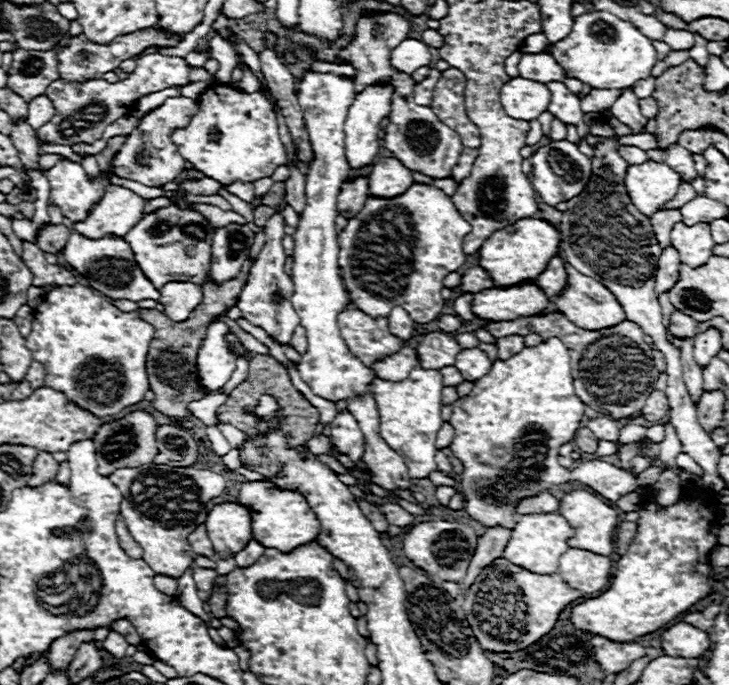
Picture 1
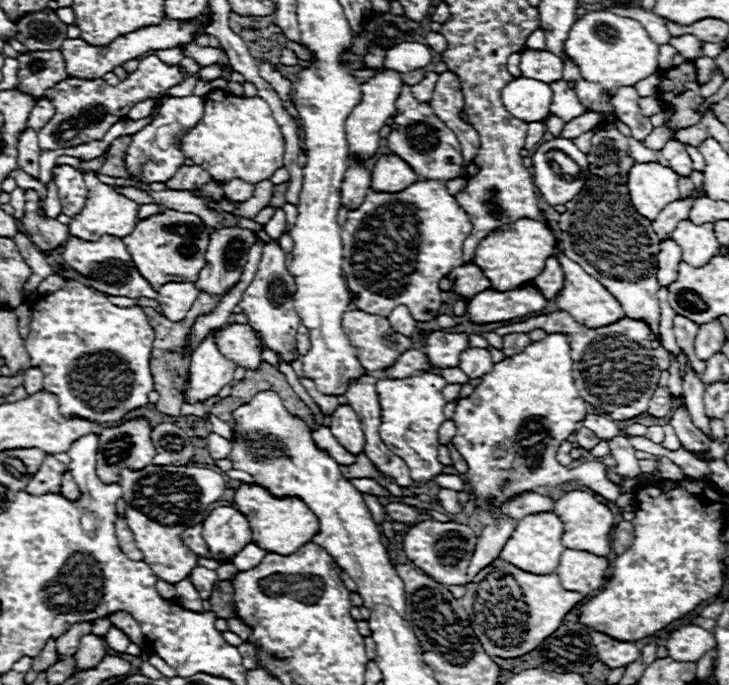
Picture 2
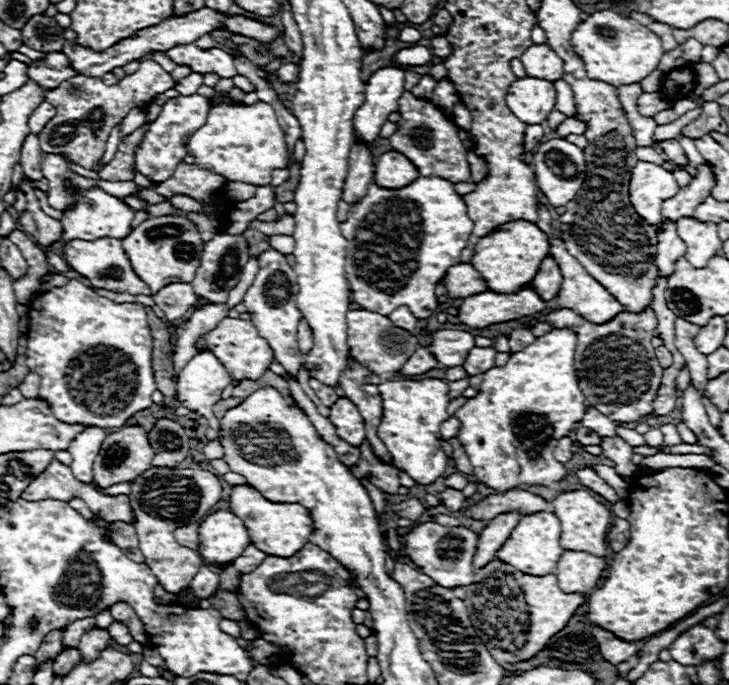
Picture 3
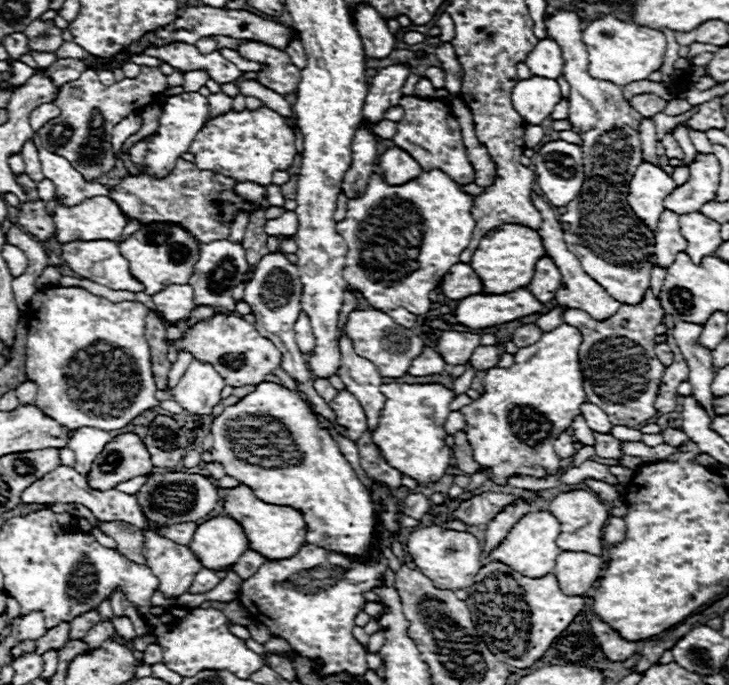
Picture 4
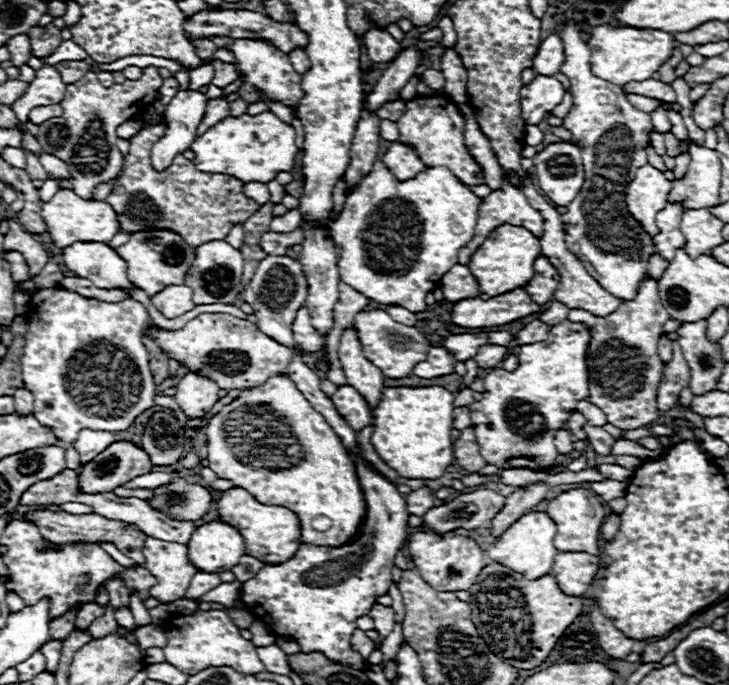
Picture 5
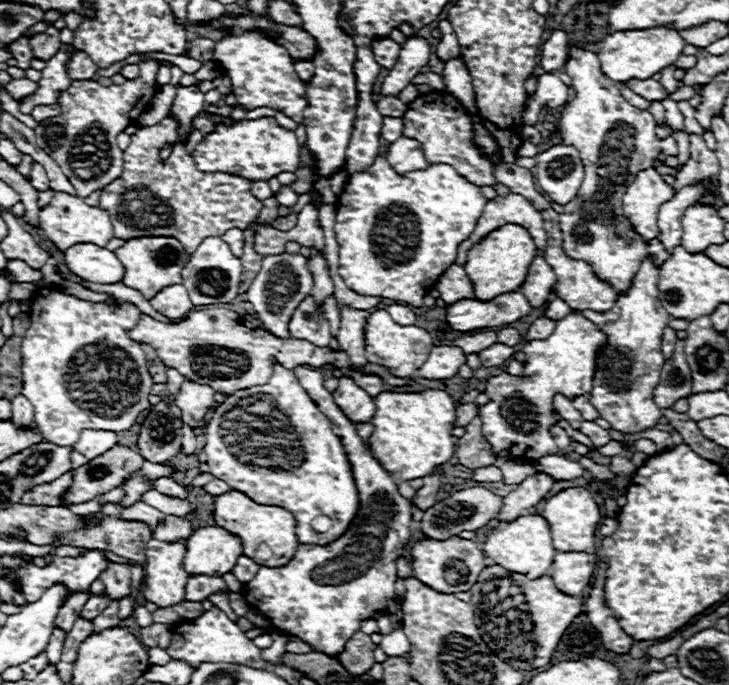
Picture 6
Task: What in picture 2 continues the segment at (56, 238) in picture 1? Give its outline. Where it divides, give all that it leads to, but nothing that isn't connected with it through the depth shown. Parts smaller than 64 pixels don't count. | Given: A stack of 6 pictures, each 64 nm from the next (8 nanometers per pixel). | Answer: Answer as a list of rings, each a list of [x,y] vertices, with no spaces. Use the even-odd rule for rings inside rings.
[[[26,210],[20,222],[24,226],[24,232],[30,236],[30,240],[44,252],[62,246],[70,236],[66,224],[60,224],[58,220],[52,218],[40,218],[36,210]]]

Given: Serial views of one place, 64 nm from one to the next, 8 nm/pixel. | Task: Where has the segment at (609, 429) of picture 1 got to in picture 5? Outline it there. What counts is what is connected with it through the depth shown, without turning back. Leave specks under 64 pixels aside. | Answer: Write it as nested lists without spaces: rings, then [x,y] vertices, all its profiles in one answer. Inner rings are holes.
[[[588,400],[578,402],[578,412],[586,416],[586,420],[588,420],[590,426],[600,426],[600,428],[602,428],[602,426],[608,422],[608,420],[606,420],[606,414],[604,414],[598,406],[590,404]]]

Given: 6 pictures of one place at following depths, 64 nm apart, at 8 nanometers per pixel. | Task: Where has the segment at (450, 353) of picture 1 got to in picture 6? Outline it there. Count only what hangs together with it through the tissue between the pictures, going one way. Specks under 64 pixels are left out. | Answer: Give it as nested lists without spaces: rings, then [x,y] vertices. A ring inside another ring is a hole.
[[[478,332],[478,334],[470,334],[470,336],[462,336],[462,338],[456,338],[452,342],[452,346],[458,346],[462,348],[462,352],[468,356],[468,354],[478,354],[478,350],[484,350],[486,346],[492,346],[496,344],[496,332]]]

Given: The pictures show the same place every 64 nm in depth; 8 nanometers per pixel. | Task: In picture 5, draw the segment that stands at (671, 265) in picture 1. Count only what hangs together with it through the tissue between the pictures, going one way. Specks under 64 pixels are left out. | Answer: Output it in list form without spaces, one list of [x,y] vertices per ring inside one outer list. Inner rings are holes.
[[[668,204],[656,216],[656,224],[660,228],[660,232],[654,236],[656,252],[666,262],[670,262],[674,258],[674,252],[678,248],[684,248],[684,244],[686,244],[686,240],[680,232],[680,218],[682,218],[682,208],[678,204]]]

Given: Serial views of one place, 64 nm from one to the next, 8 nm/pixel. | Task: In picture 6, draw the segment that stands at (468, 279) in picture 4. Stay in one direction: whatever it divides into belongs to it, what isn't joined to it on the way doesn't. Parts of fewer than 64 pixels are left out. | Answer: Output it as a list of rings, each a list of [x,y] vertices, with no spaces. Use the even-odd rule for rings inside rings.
[[[450,266],[450,270],[446,270],[446,274],[442,274],[442,278],[438,280],[438,286],[434,286],[440,292],[440,298],[446,304],[454,304],[462,298],[474,298],[474,286],[472,280],[468,278],[464,266]]]

